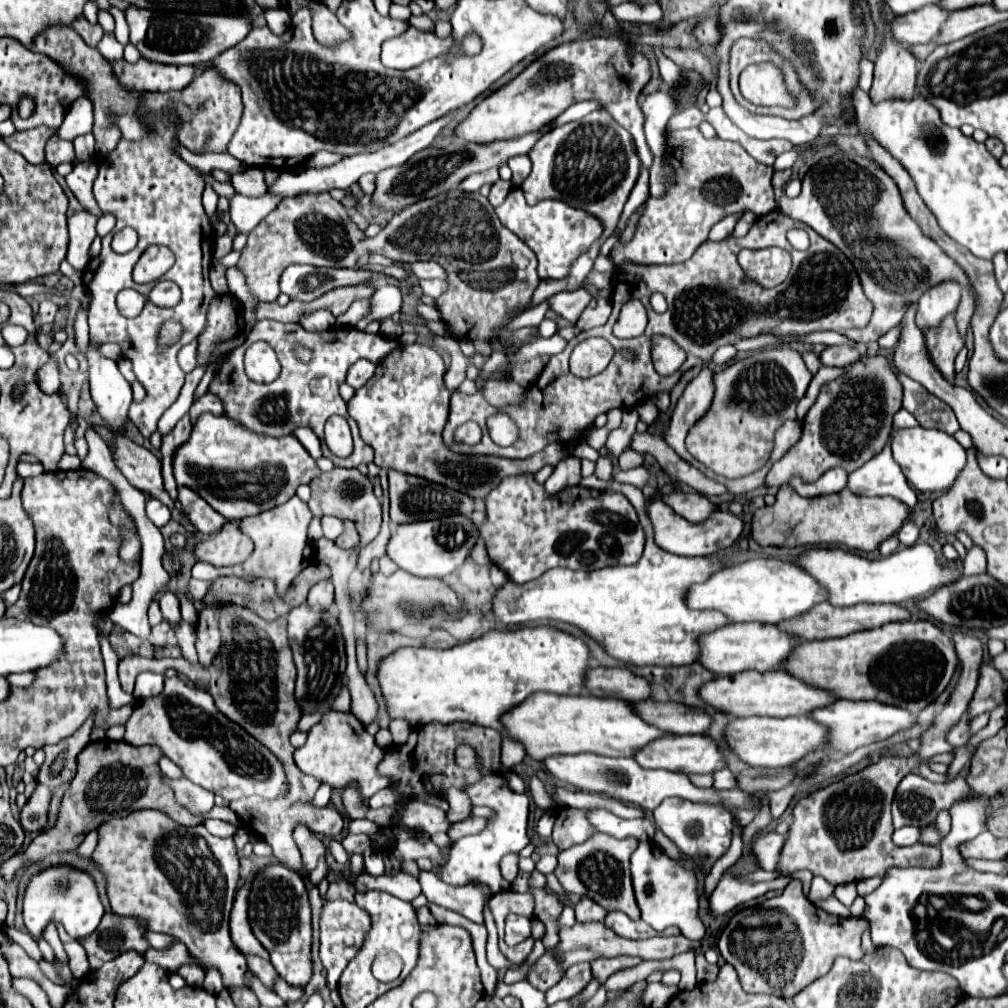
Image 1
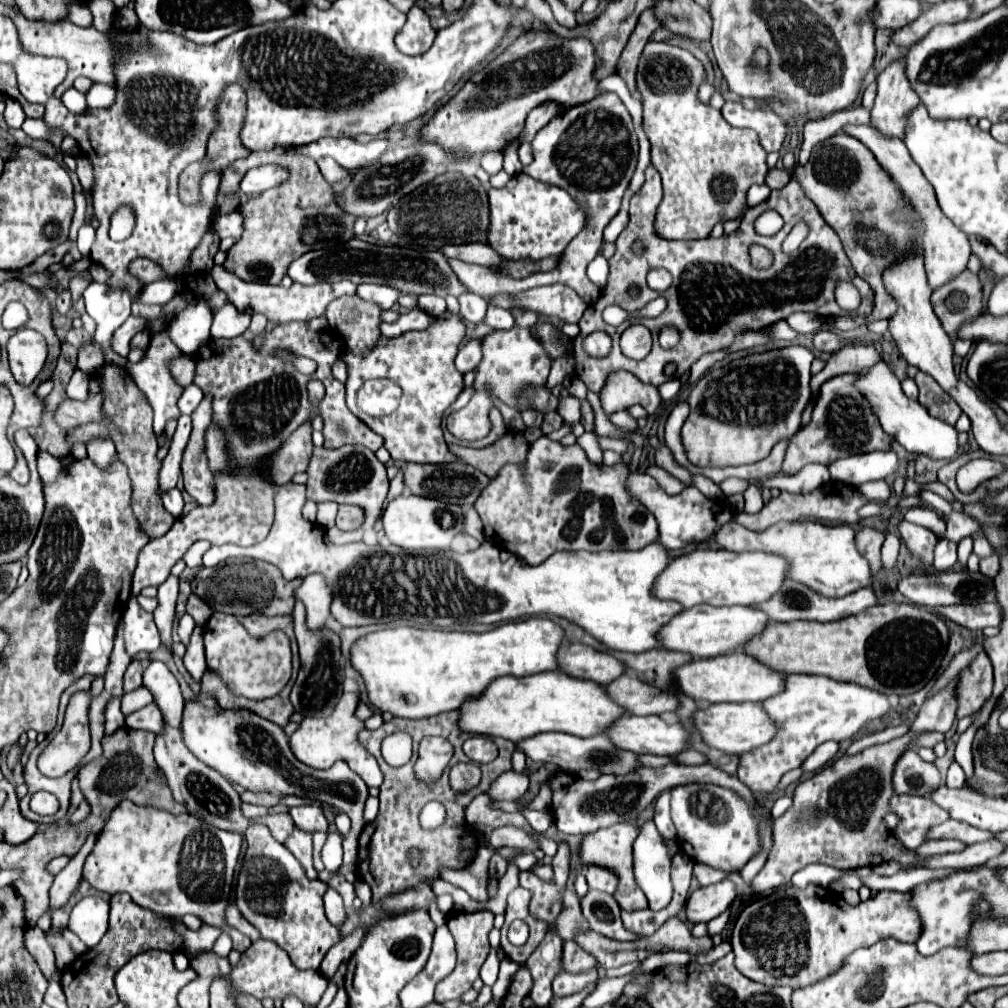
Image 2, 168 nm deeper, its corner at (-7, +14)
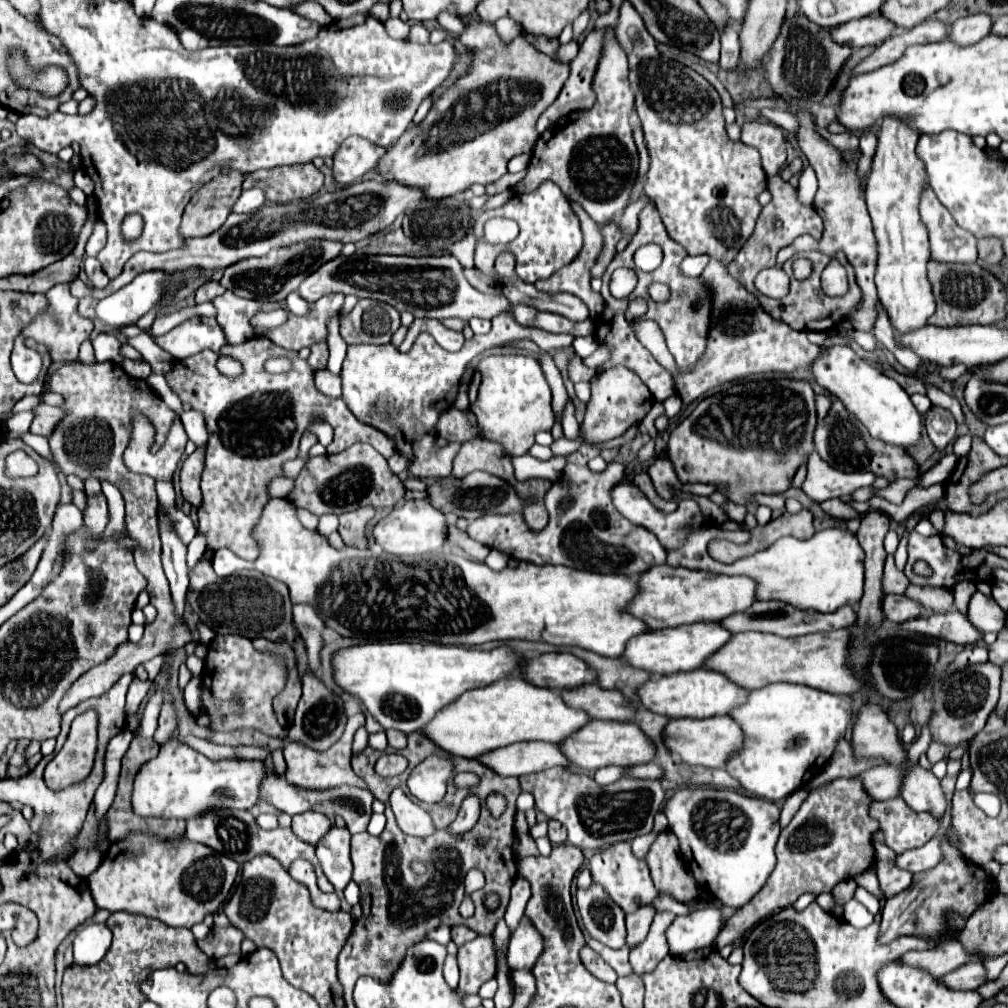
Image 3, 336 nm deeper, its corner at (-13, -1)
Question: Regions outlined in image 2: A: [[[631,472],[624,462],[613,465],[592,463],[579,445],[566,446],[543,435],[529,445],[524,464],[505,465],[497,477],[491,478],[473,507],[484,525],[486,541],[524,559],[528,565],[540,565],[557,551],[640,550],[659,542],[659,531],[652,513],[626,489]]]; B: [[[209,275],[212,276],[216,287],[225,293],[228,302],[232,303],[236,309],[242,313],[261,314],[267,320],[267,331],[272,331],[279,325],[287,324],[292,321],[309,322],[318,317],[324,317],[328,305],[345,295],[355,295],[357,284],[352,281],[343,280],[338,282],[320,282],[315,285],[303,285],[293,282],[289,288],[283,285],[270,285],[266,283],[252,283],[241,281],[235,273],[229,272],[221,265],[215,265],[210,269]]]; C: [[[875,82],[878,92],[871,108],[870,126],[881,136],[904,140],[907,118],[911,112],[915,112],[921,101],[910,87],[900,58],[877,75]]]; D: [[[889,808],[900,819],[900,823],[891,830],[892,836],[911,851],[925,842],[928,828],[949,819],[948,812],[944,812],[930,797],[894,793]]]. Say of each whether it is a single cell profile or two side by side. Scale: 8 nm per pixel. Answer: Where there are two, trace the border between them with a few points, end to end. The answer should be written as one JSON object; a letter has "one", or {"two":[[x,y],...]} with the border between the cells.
{"A":"one","B":"one","C":"one","D":"one"}

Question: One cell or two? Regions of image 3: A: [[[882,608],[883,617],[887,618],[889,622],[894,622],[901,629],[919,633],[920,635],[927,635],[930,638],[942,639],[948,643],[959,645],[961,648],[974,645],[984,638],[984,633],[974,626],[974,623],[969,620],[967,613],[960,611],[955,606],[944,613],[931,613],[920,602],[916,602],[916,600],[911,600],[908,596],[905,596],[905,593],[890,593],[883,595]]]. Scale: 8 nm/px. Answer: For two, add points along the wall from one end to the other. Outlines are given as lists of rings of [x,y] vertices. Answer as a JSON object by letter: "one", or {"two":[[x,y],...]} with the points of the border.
{"A":{"two":[[928,612],[903,621],[899,625]]}}

